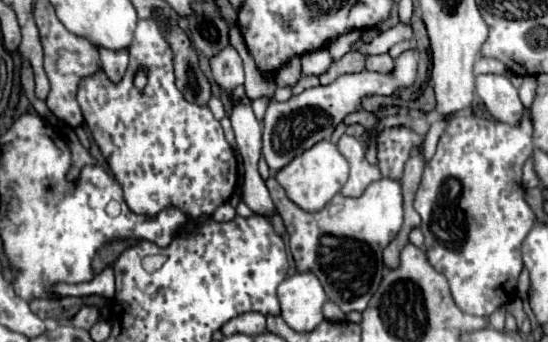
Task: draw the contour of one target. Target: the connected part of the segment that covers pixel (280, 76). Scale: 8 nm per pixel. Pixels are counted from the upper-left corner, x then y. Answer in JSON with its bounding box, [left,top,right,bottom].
[275,57,301,87]

